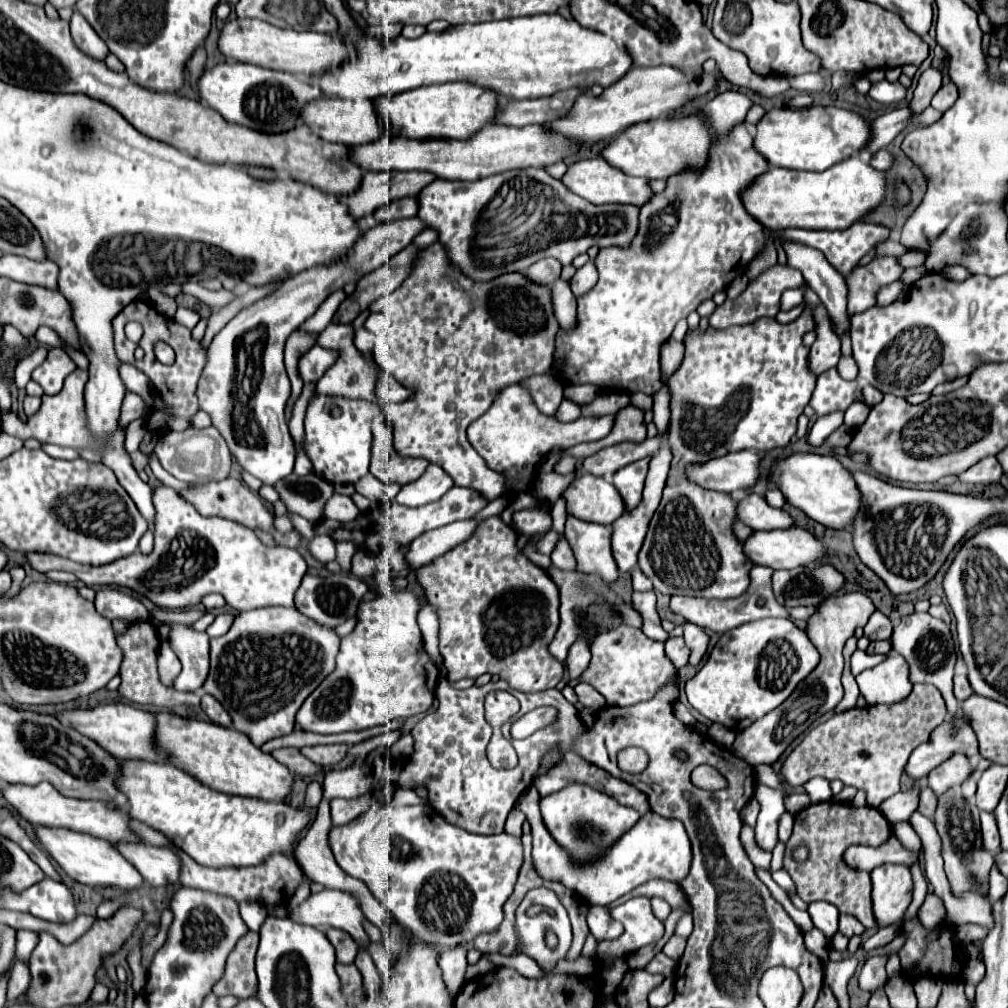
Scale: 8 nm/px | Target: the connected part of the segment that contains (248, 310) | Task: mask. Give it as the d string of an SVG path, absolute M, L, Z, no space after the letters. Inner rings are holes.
M420 217L396 219L388 223L378 223L360 237L352 261L356 265L336 265L336 269L308 269L308 273L298 273L292 281L284 281L276 291L264 299L244 307L210 343L208 363L198 385L200 409L212 417L214 427L226 439L230 451L236 455L244 471L252 473L266 485L276 485L288 477L294 469L294 441L288 433L288 423L284 419L284 401L288 401L290 379L284 369L284 343L292 331L296 331L306 319L310 319L320 303L334 291L342 289L346 281L358 281L366 273L376 271L386 265L400 249L412 243L412 239L426 229ZM244 347L246 369L242 379L238 377L238 353Z

